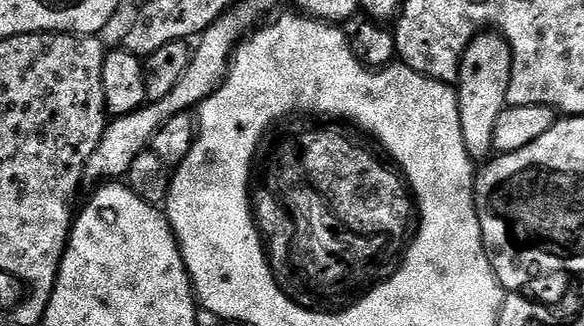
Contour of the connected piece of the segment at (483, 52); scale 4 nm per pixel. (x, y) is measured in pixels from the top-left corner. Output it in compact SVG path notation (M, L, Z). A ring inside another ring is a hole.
M480 33L467 46L459 60L457 94L461 137L472 160L486 160L493 151L493 129L497 129L497 117L501 117L507 106L509 81L511 80L511 46L498 33ZM488 154L488 155L487 155ZM487 155L487 156L486 156Z

